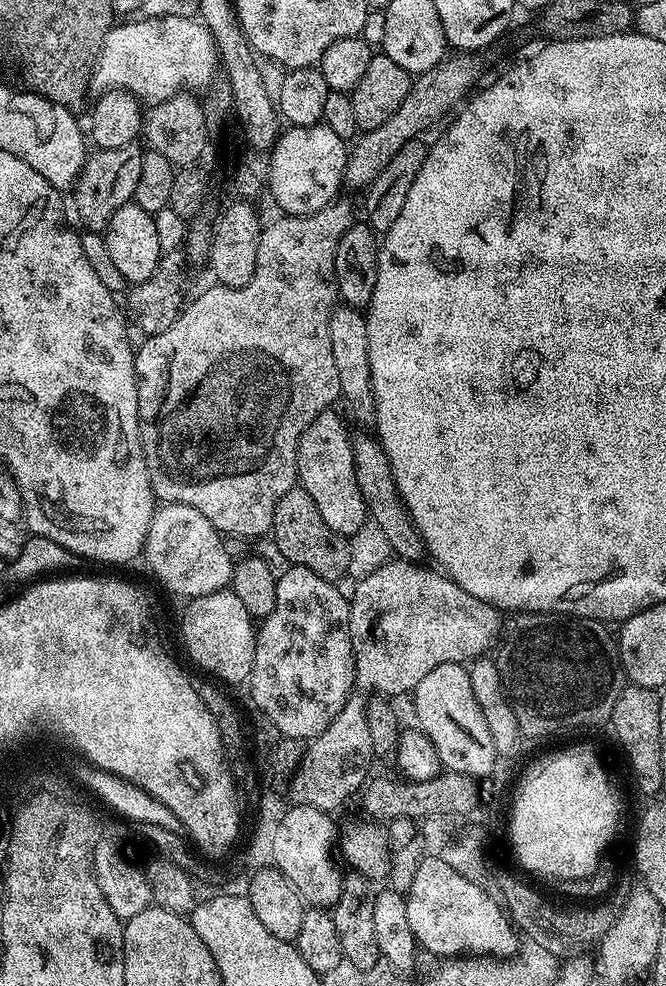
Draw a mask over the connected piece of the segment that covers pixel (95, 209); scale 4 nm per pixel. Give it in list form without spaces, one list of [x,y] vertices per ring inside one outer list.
[[[131,143],[121,148],[102,148],[93,151],[93,156],[91,153],[85,159],[84,168],[74,185],[74,193],[76,192],[76,212],[87,231],[103,233],[114,210],[135,197],[144,157],[144,152],[136,147],[135,143]]]

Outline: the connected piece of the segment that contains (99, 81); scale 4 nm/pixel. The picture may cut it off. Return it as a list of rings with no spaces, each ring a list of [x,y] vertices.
[[[191,16],[136,18],[132,24],[118,24],[109,29],[96,59],[92,88],[124,88],[141,101],[159,102],[185,90],[204,89],[217,70],[216,43],[199,19]]]

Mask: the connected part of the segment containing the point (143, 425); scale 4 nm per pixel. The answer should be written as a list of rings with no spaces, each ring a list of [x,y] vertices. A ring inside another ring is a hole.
[[[337,199],[309,216],[279,217],[273,224],[263,225],[258,242],[258,258],[254,266],[254,278],[241,288],[227,288],[224,284],[213,283],[192,305],[180,313],[180,317],[166,330],[157,336],[147,337],[144,345],[135,349],[136,385],[138,386],[138,418],[140,419],[140,445],[144,451],[144,461],[148,471],[148,481],[152,495],[157,501],[165,504],[189,504],[211,522],[221,534],[229,532],[232,536],[265,536],[272,530],[272,515],[282,498],[289,490],[297,487],[296,455],[300,436],[318,418],[322,411],[331,409],[340,396],[338,366],[334,366],[334,350],[330,350],[328,333],[328,316],[338,304],[336,291],[336,271],[334,258],[342,234],[354,223],[352,208],[344,201]]]

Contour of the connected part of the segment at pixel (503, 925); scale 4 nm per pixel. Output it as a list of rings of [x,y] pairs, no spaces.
[[[425,855],[424,861],[418,866],[414,874],[414,882],[410,882],[410,890],[406,894],[406,918],[410,918],[410,930],[414,930],[414,938],[421,949],[433,952],[439,958],[456,958],[461,954],[502,954],[515,953],[514,925],[505,909],[496,904],[480,889],[481,885],[474,880],[462,878],[450,862],[444,860],[443,855]]]

